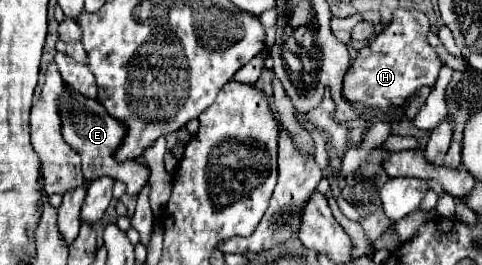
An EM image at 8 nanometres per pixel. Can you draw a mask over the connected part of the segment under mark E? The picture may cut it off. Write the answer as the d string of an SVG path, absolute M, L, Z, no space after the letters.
M65 88L61 100L61 116L63 116L63 138L71 148L75 148L81 156L83 176L87 182L93 182L101 176L111 176L113 180L121 180L127 186L129 196L137 196L141 188L149 182L149 168L139 160L115 160L115 148L123 144L123 136L127 136L127 124L115 120L99 100L89 100L77 94L73 88Z

